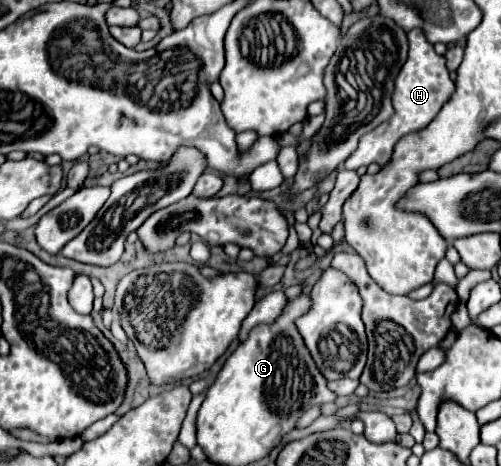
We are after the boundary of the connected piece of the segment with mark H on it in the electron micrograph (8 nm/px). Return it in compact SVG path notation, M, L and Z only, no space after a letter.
M420 30L408 32L408 44L410 44L408 60L396 78L396 88L392 94L394 116L390 116L388 120L378 124L374 130L364 134L358 142L358 148L346 158L342 168L358 170L360 166L368 166L368 164L378 164L380 168L390 164L396 142L410 132L418 132L426 128L436 118L436 114L442 110L442 106L450 100L450 96L454 94L456 88L448 74L445 57L434 52L434 46L422 36Z

